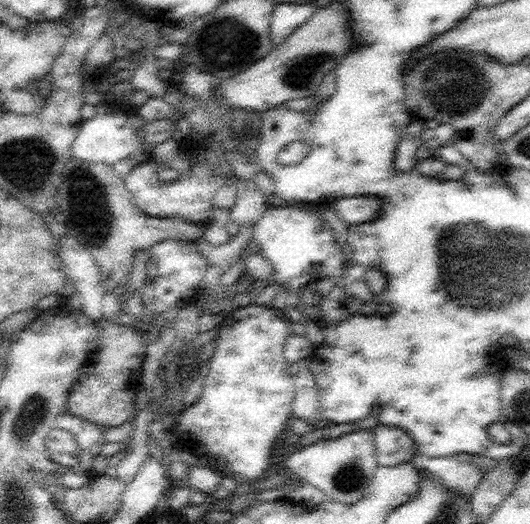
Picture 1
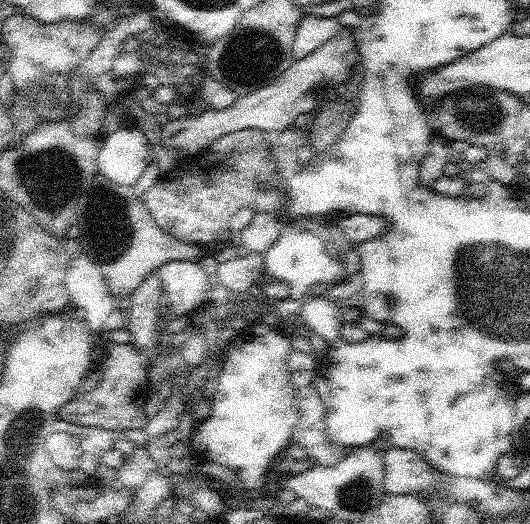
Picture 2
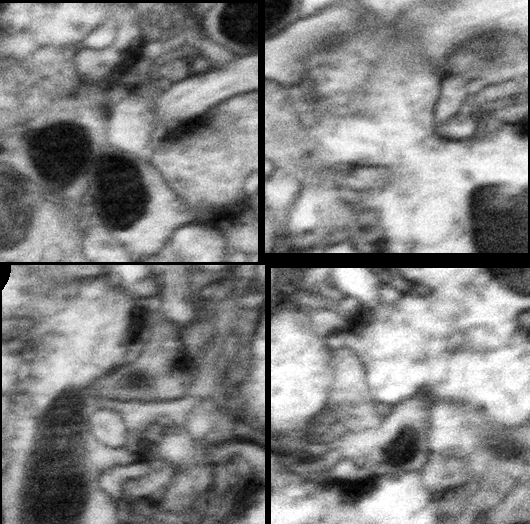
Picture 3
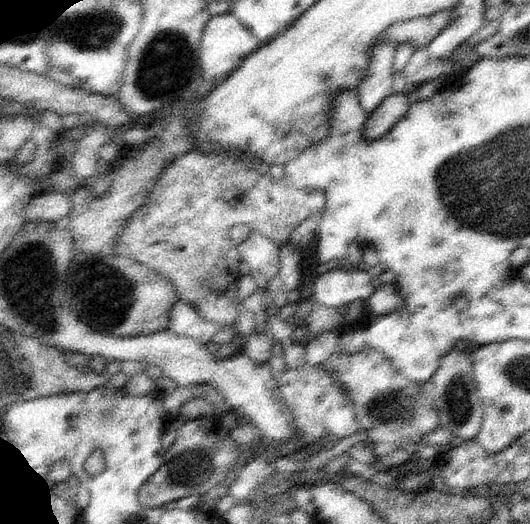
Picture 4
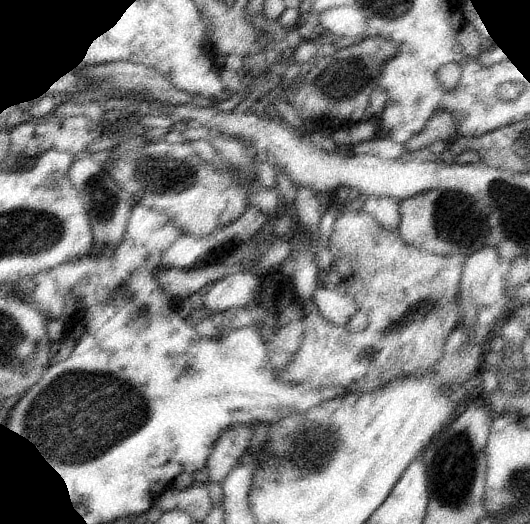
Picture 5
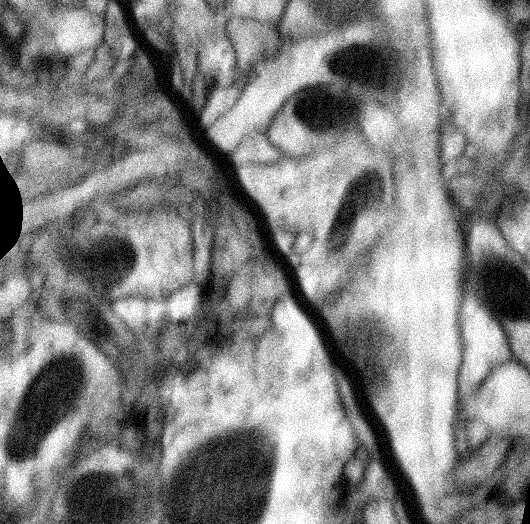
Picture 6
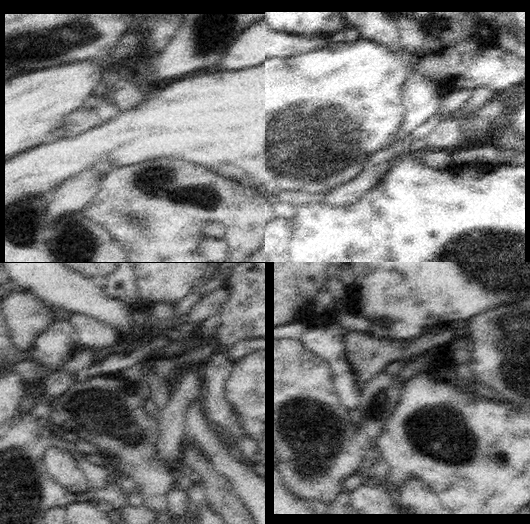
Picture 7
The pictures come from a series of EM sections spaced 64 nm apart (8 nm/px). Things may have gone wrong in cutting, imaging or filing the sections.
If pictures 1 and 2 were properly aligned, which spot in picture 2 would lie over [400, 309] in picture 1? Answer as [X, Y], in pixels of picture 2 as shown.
[415, 333]

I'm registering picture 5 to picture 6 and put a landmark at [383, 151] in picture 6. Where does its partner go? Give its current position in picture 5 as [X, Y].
[469, 285]

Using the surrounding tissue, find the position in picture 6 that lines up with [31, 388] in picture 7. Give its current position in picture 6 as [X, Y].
[189, 21]

